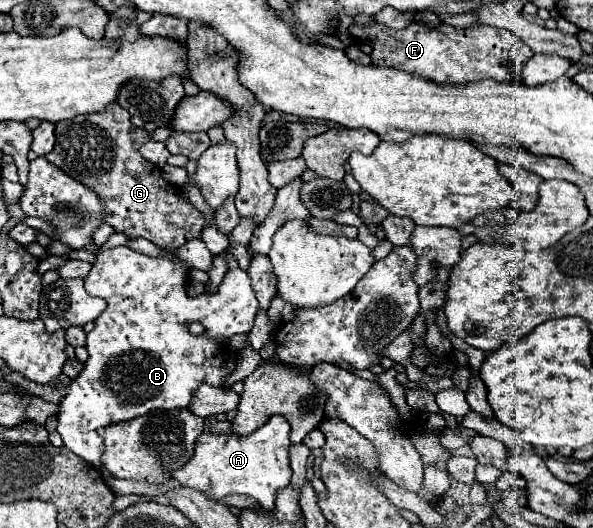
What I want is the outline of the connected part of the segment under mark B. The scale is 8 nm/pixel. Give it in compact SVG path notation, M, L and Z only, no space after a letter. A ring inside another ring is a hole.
M113 247L97 255L97 263L85 279L85 291L103 297L107 309L95 319L93 331L87 333L89 359L85 361L85 369L69 383L57 411L57 431L65 447L91 465L101 467L103 453L103 439L95 429L135 419L153 409L185 409L201 383L223 387L229 377L225 367L229 351L225 351L223 341L235 333L249 333L259 309L249 275L243 269L227 271L215 295L191 297L185 283L185 267L167 257L149 257L129 247ZM191 321L199 321L205 327L205 333L191 335L187 331L187 323Z

